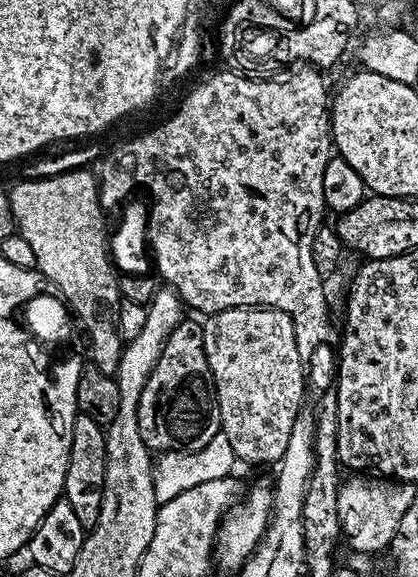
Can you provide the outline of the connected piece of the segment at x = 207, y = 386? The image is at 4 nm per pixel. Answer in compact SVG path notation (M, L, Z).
M185 318L169 334L149 378L145 382L145 390L141 390L141 402L137 406L137 426L141 430L141 438L145 438L145 446L152 453L160 452L200 452L221 431L219 423L219 403L215 397L215 379L211 377L209 362L205 358L203 345L203 325L197 319Z

